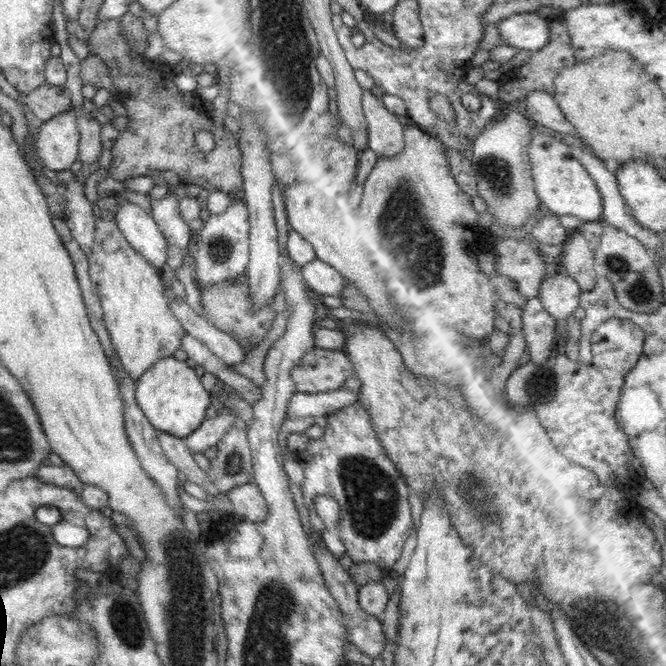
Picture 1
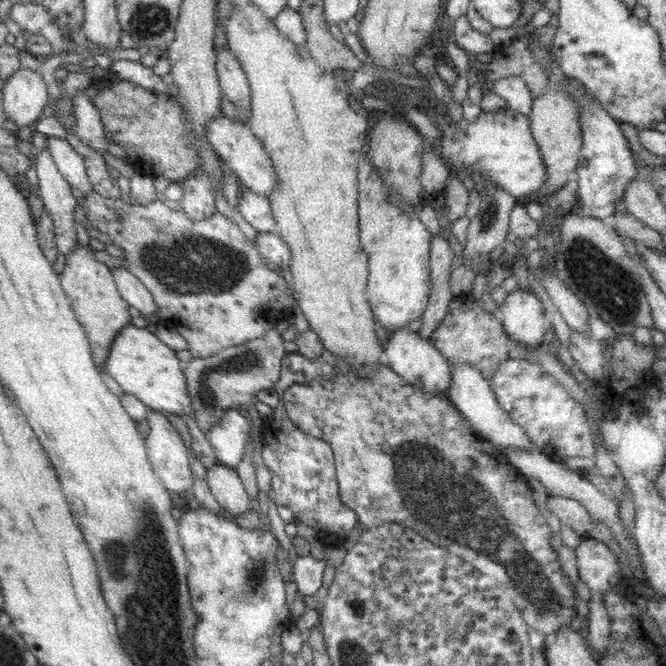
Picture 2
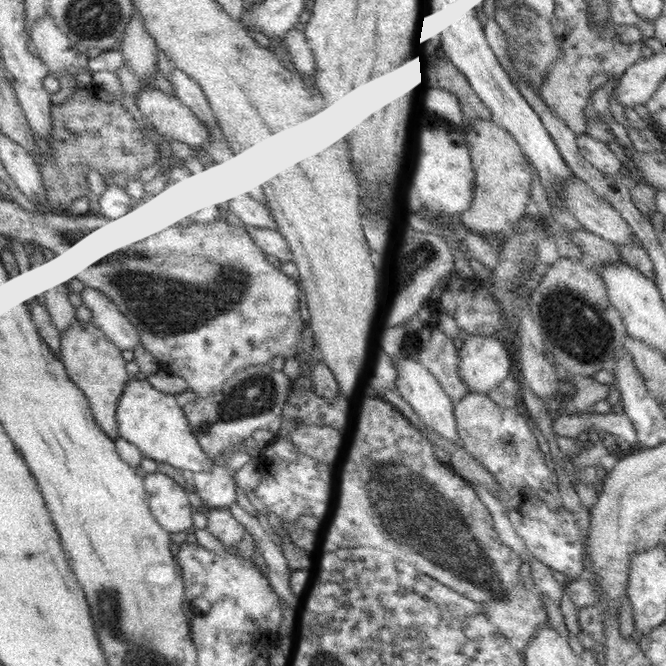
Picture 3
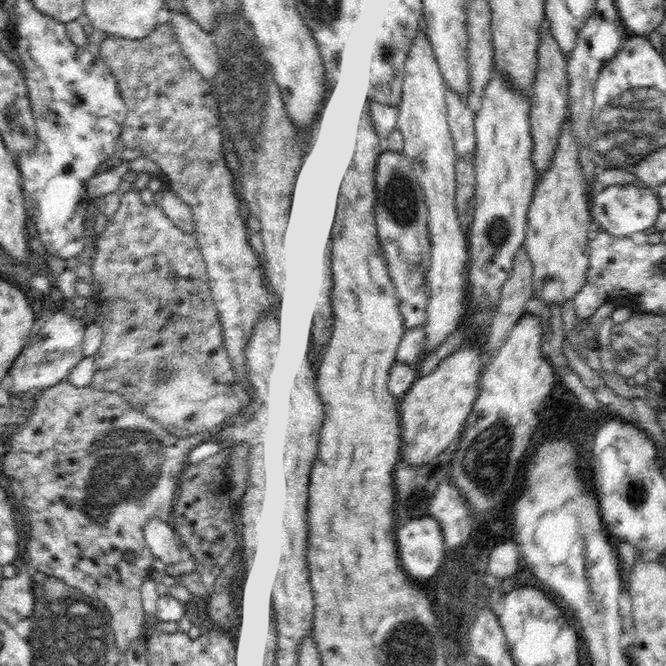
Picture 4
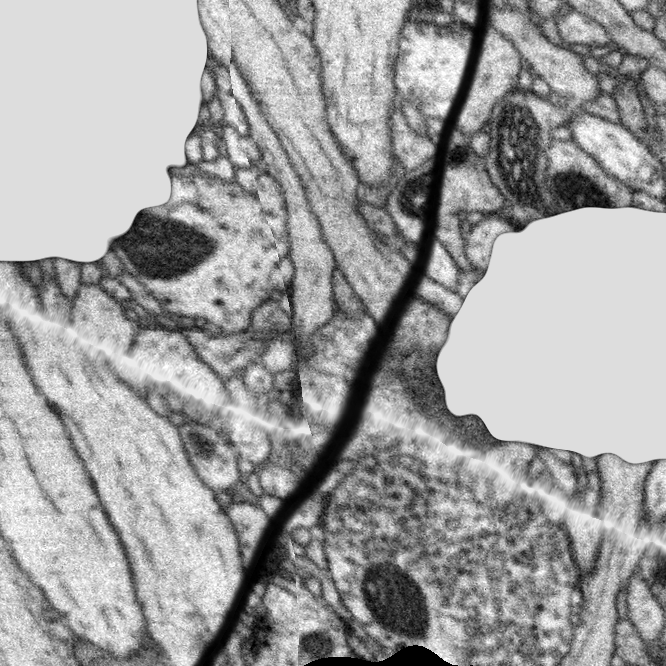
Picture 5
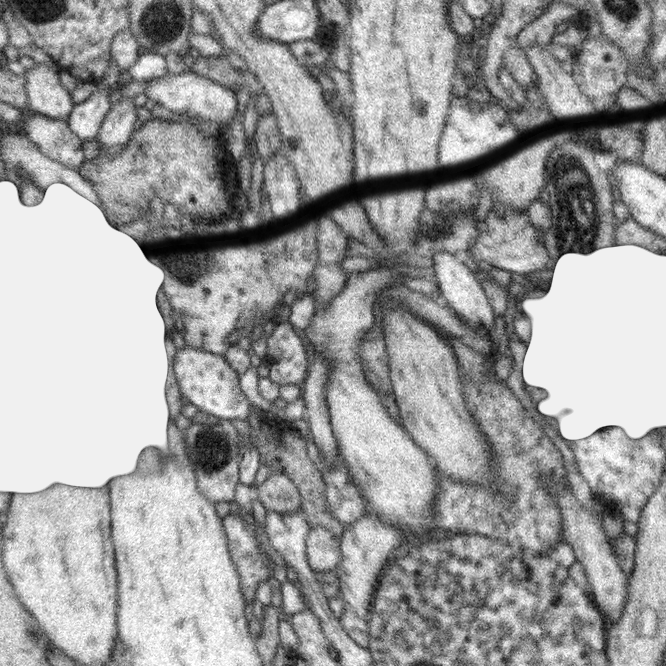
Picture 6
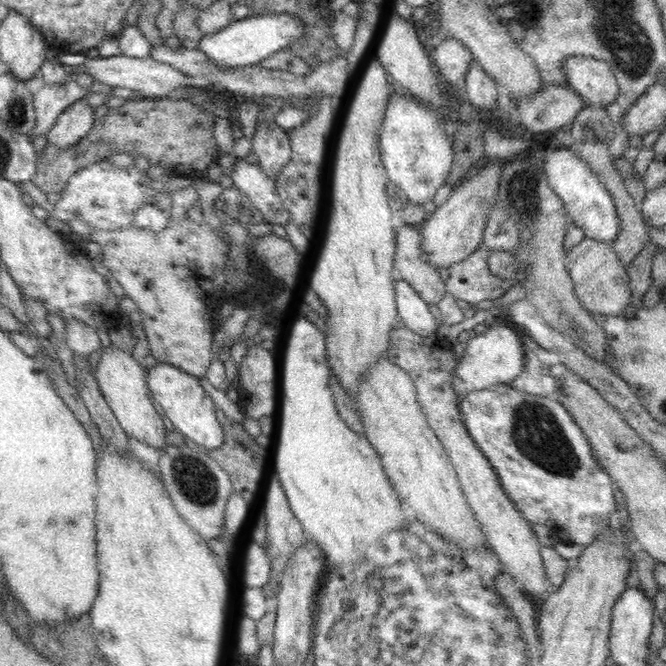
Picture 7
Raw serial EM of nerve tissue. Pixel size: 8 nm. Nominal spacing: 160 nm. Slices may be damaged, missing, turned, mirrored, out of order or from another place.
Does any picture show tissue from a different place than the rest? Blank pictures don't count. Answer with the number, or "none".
4

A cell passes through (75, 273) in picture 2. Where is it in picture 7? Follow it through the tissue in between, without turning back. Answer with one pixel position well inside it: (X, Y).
(122, 383)

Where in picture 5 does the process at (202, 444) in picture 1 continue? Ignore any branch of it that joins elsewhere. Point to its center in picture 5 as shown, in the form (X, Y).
(213, 459)

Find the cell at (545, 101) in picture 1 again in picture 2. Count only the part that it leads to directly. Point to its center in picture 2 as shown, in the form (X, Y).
(512, 89)

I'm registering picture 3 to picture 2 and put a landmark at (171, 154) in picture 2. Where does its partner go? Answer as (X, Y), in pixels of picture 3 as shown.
(135, 155)

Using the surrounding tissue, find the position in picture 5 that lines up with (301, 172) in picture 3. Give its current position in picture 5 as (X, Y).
(288, 87)

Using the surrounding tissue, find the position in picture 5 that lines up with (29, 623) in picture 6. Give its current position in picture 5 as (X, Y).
(35, 589)

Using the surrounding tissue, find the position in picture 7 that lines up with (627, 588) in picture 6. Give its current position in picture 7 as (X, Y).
(568, 595)

